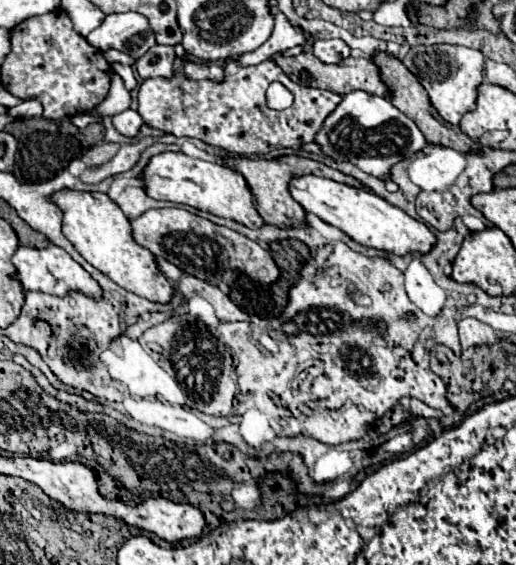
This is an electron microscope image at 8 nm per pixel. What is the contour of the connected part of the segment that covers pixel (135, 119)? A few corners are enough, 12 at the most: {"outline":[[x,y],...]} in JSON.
{"outline":[[132,109],[114,115],[114,127],[136,137],[142,117]]}

